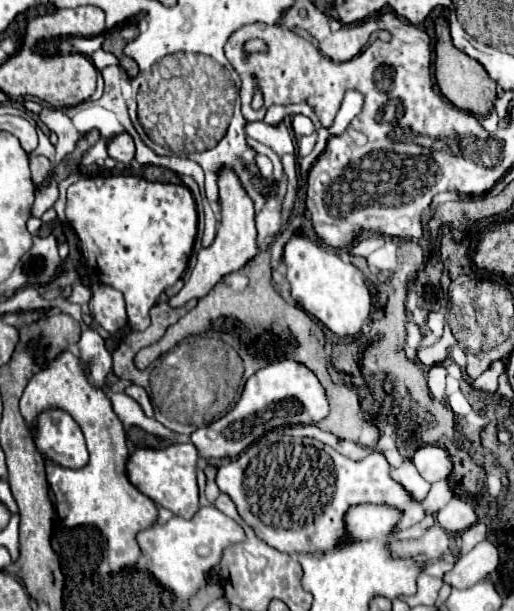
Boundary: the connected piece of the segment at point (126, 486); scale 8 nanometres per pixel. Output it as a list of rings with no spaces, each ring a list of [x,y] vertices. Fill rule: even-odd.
[[[70,350],[60,352],[54,360],[50,360],[40,372],[36,372],[24,394],[20,398],[20,412],[26,422],[34,422],[40,410],[48,408],[62,408],[66,410],[78,426],[84,430],[90,462],[80,470],[62,470],[60,466],[46,462],[48,484],[54,494],[54,504],[60,520],[72,526],[96,526],[108,540],[108,562],[112,570],[122,570],[132,566],[138,560],[140,550],[136,544],[136,534],[156,522],[156,504],[136,490],[126,478],[126,432],[116,416],[112,402],[104,388],[96,388],[84,366],[82,360],[72,354]]]

